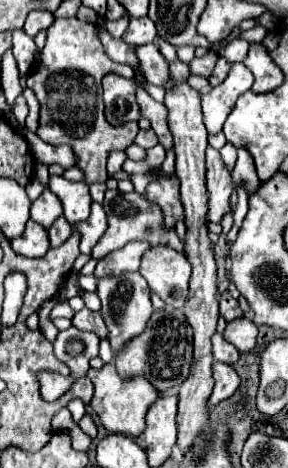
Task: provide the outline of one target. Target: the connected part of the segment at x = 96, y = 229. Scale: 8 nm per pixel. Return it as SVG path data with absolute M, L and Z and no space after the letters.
M94 202L90 216L84 222L76 222L74 230L80 234L80 252L90 254L92 246L96 244L96 240L100 240L106 230L106 212L102 204Z

